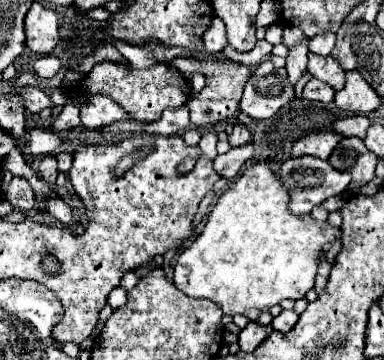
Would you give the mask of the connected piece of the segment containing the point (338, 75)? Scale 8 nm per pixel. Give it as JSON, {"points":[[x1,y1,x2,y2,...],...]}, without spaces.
{"points":[[310,55,308,59,308,73,324,83,328,83,334,91,340,91,346,83,346,73,344,69,340,67,340,63,334,59,334,57,316,57,316,55]]}

